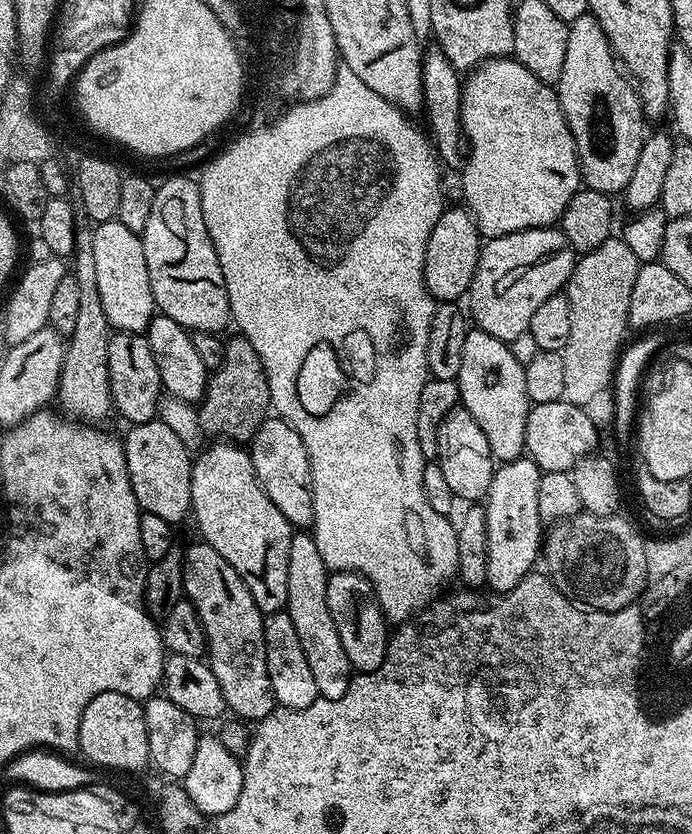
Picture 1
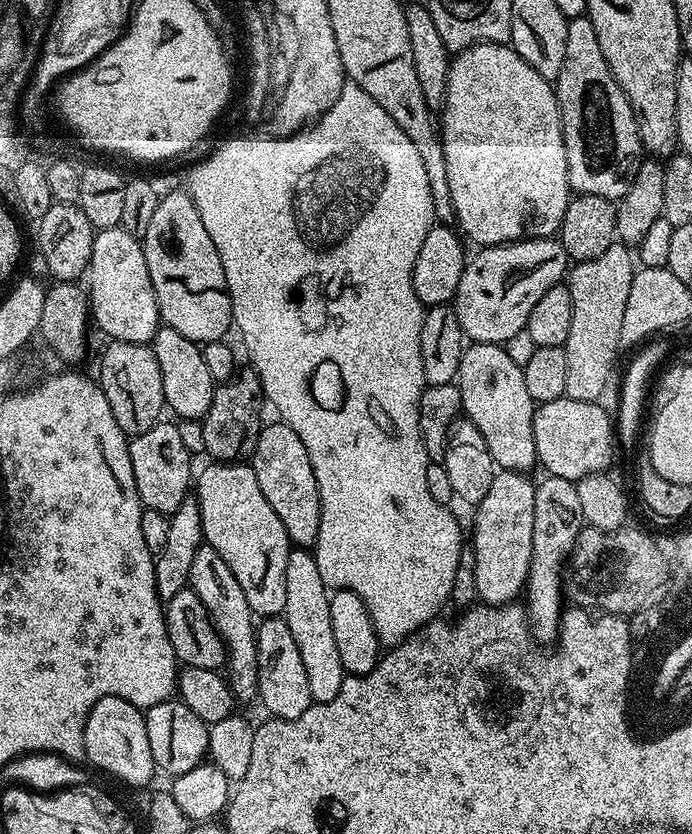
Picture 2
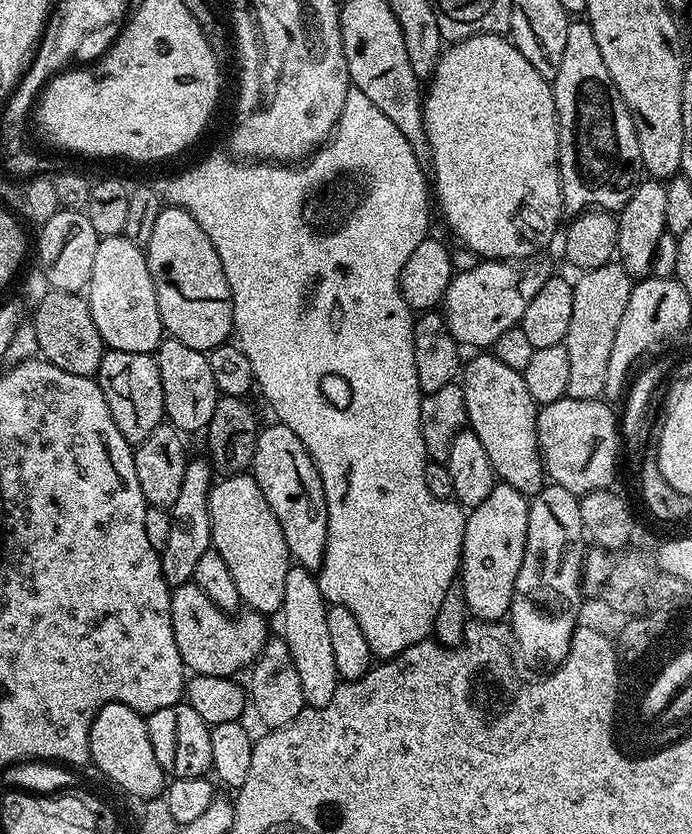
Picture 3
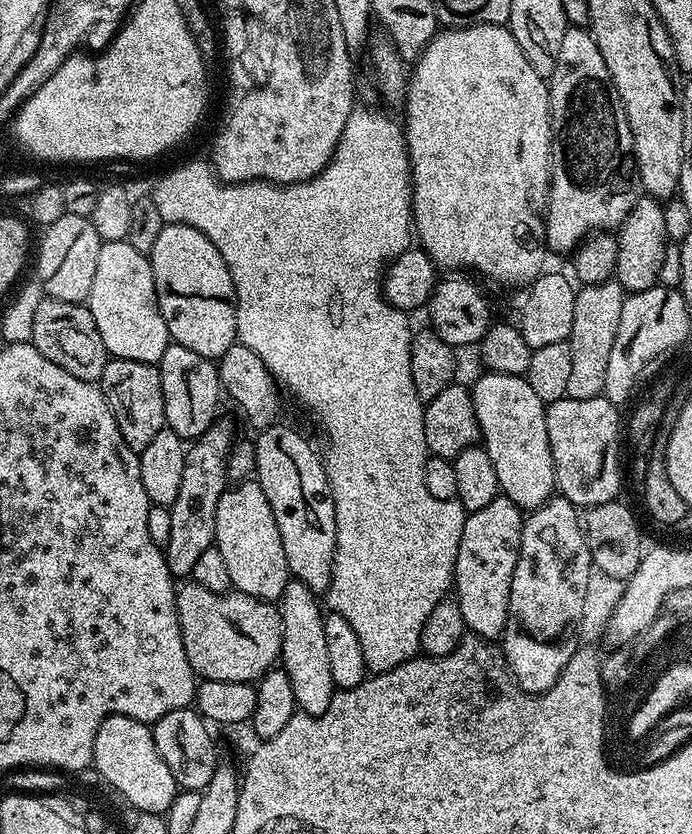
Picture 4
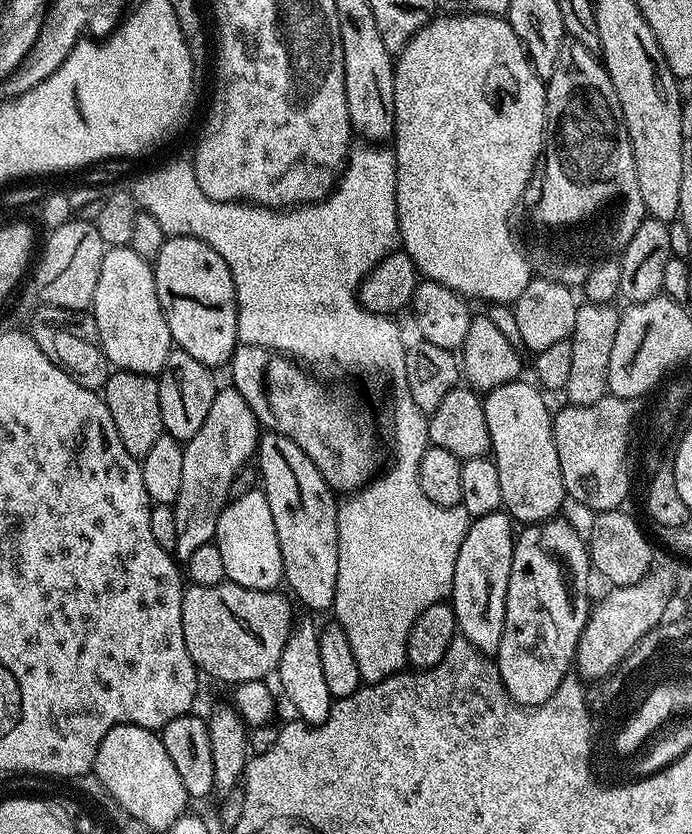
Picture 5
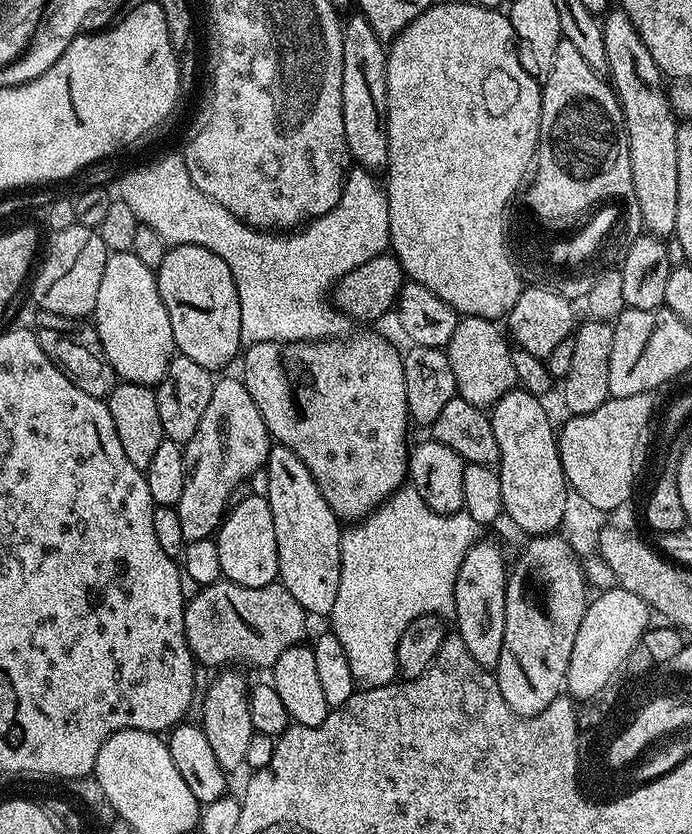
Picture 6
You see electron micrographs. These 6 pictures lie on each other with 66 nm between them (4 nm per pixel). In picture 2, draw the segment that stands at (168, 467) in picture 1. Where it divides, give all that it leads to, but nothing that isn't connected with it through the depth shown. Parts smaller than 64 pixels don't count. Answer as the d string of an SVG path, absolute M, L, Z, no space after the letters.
M161 422L150 426L146 434L138 434L131 437L128 441L130 450L130 466L134 469L134 486L138 486L138 498L144 508L158 510L163 516L171 517L173 512L182 506L182 502L189 499L190 489L194 484L194 468L192 472L193 453L186 450L186 445L182 443L182 437L178 435L176 424L170 422Z

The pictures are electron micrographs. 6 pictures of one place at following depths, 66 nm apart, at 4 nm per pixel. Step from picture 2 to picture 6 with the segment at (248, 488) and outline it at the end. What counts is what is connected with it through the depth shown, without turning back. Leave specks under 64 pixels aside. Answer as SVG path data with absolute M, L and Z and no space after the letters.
M241 495L240 501L237 499L227 509L214 536L218 546L218 562L222 562L221 577L238 586L275 584L280 575L278 538L274 538L274 514L270 514L267 495L252 495Z

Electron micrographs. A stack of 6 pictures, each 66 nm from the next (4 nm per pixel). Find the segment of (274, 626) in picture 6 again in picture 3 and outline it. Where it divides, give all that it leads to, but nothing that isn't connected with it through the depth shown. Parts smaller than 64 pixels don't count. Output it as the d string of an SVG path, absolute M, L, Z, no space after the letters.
M195 582L172 589L170 622L174 626L174 642L189 673L235 677L240 674L236 672L242 671L244 667L245 671L255 664L270 639L268 624L264 620L267 619L261 613L251 610L236 615L222 611Z

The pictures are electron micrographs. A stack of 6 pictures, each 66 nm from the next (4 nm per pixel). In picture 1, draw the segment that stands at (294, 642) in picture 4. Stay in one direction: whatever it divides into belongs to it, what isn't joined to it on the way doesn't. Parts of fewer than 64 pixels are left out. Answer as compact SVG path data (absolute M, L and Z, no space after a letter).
M297 531L290 542L290 562L286 570L286 610L290 614L290 622L294 622L294 634L298 634L298 642L302 642L306 662L314 673L314 682L322 700L342 698L354 675L350 658L346 658L346 650L342 650L342 638L338 638L334 618L330 618L330 606L326 606L329 575L330 569L322 562L322 554L318 554L318 542L314 542L311 531Z

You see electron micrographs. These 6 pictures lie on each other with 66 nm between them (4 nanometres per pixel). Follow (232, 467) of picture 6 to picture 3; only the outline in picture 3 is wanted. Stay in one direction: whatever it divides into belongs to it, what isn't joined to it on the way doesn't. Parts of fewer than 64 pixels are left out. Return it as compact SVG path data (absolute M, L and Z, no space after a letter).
M204 458L201 460L189 459L186 475L182 477L182 490L178 493L177 500L168 512L170 539L167 540L164 551L160 553L162 574L171 589L189 583L196 575L202 554L206 554L212 548L208 490L213 483L214 469L211 463Z

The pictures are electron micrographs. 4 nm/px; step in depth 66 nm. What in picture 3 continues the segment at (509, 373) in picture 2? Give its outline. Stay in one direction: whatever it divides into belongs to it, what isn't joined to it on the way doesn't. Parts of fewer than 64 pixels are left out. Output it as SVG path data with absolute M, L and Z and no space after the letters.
M476 354L472 361L462 368L462 387L466 398L467 427L482 442L486 450L486 458L490 458L490 466L503 483L514 486L514 490L525 494L535 494L544 487L546 473L544 462L540 459L538 446L538 430L536 429L536 414L538 405L530 398L530 390L526 390L524 373L506 366L494 354Z

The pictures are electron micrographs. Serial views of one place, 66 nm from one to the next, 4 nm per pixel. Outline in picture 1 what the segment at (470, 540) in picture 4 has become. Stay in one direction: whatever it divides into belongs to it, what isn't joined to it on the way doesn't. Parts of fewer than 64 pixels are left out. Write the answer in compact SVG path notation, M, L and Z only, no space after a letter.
M521 458L519 460L505 460L492 473L490 490L483 507L486 520L486 574L487 587L493 593L509 592L522 578L533 571L532 564L542 552L542 521L538 514L538 482L541 478L541 470L532 460Z

